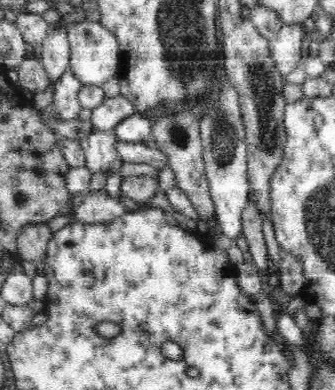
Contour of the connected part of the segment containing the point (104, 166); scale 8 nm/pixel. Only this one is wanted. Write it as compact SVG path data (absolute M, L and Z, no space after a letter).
M93 129L80 138L80 146L86 158L85 165L91 169L91 173L107 172L111 162L119 158L117 140L114 130L99 129Z

